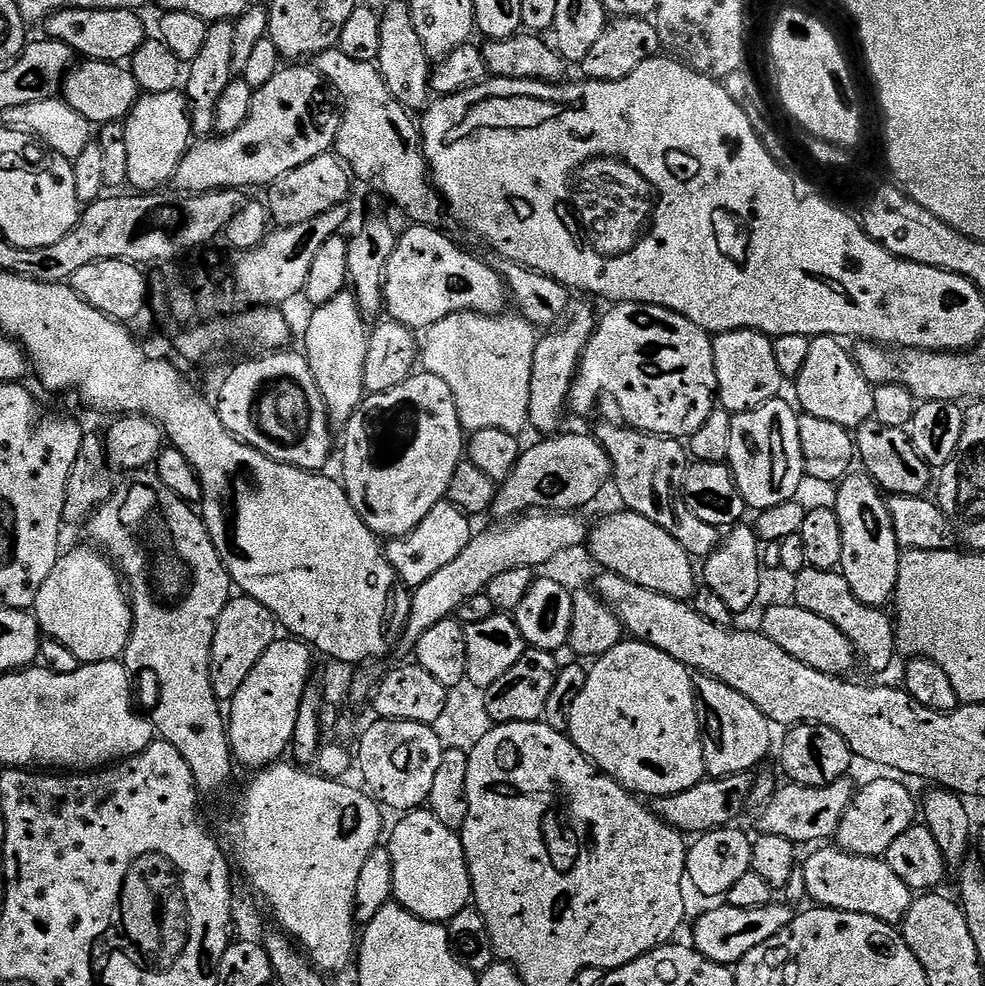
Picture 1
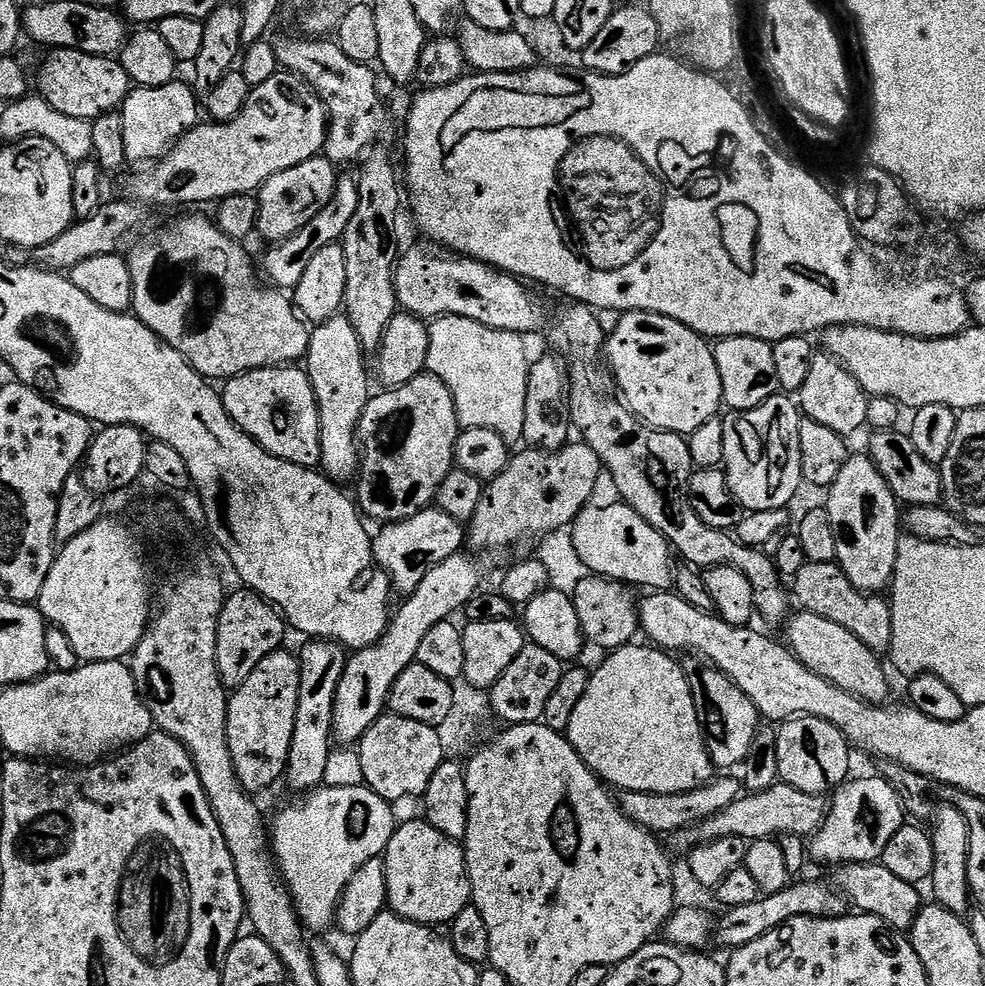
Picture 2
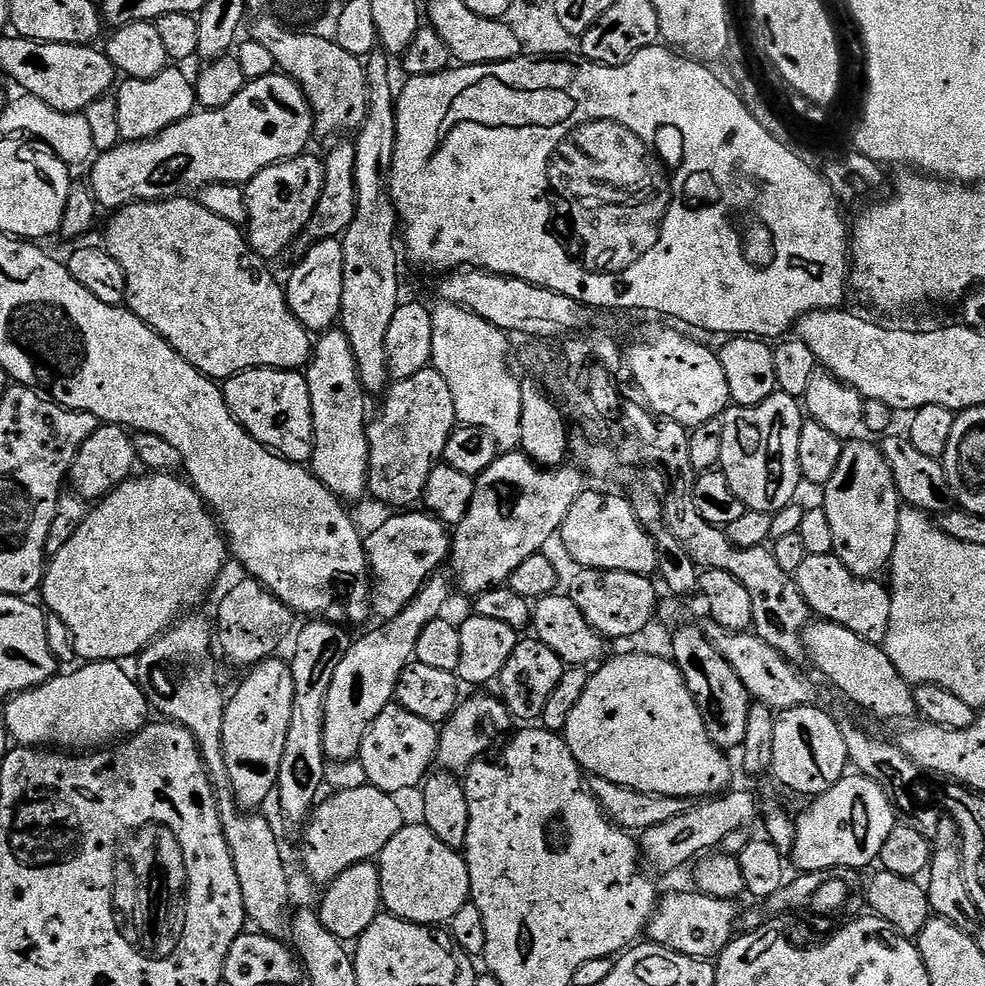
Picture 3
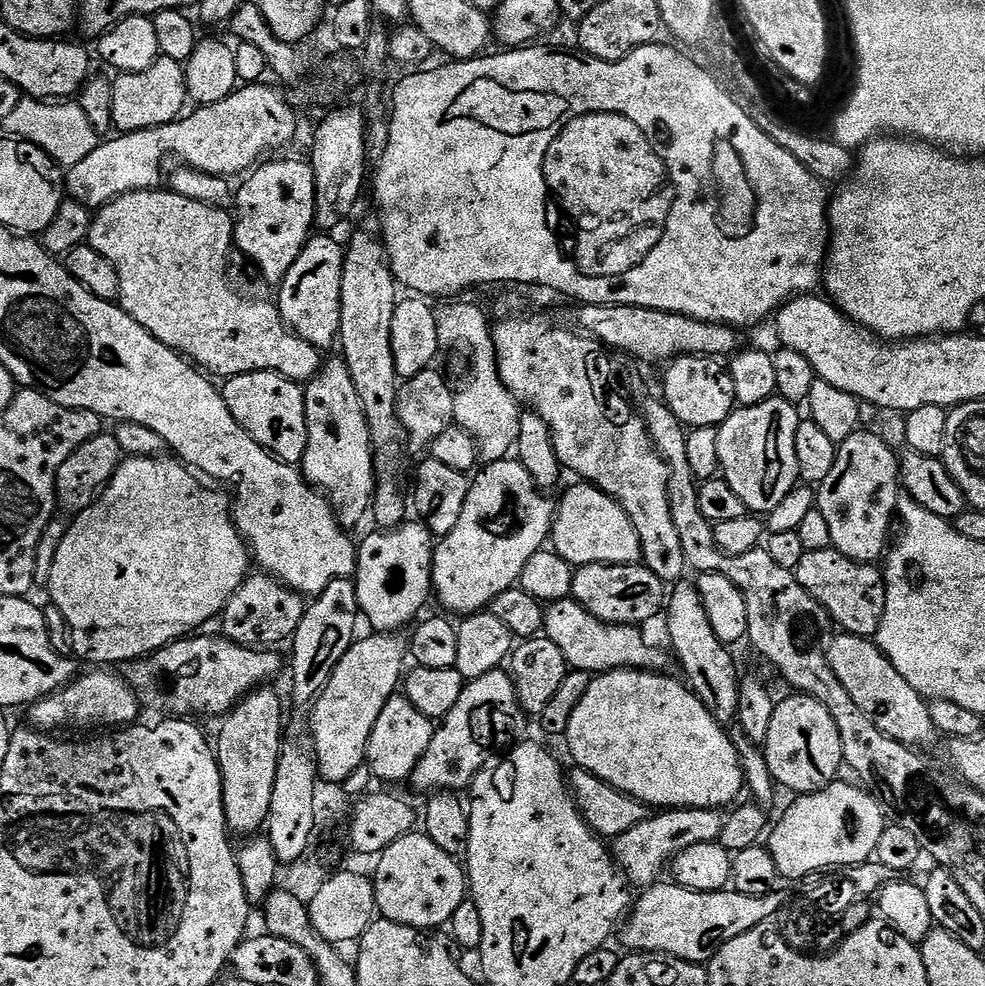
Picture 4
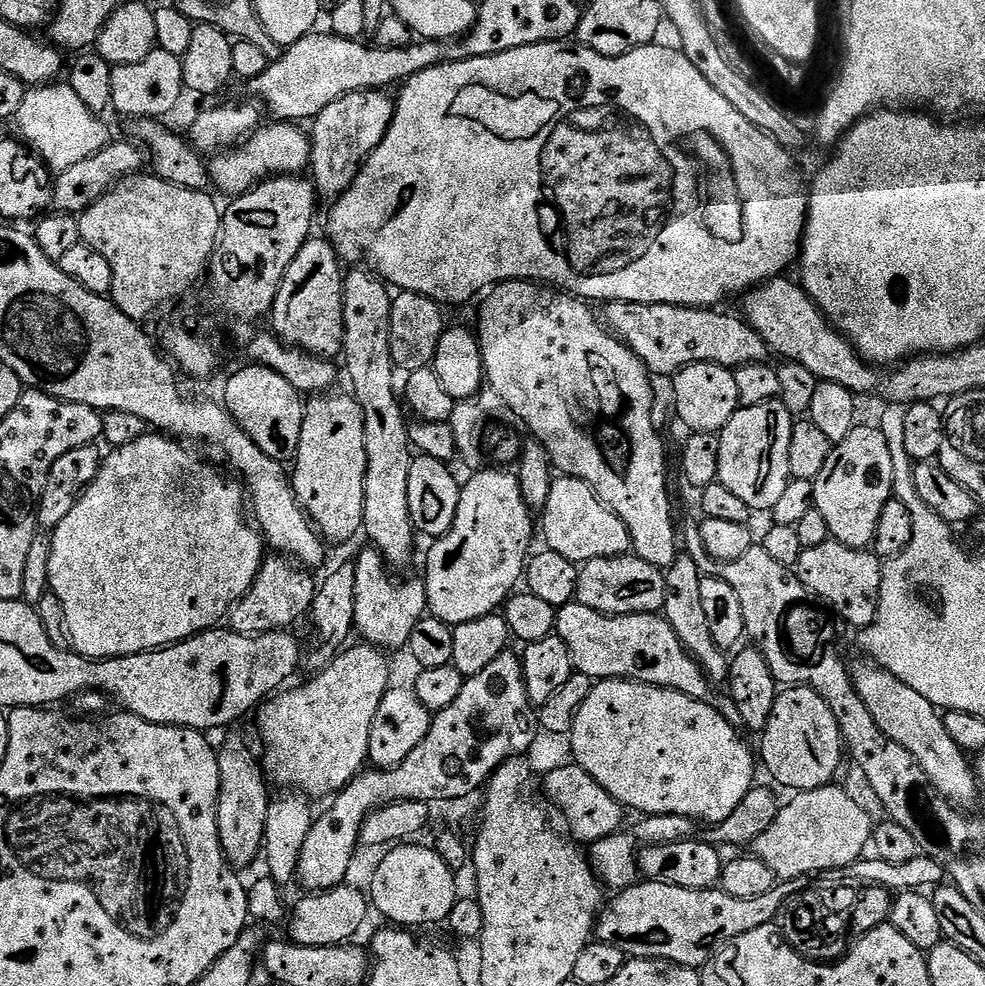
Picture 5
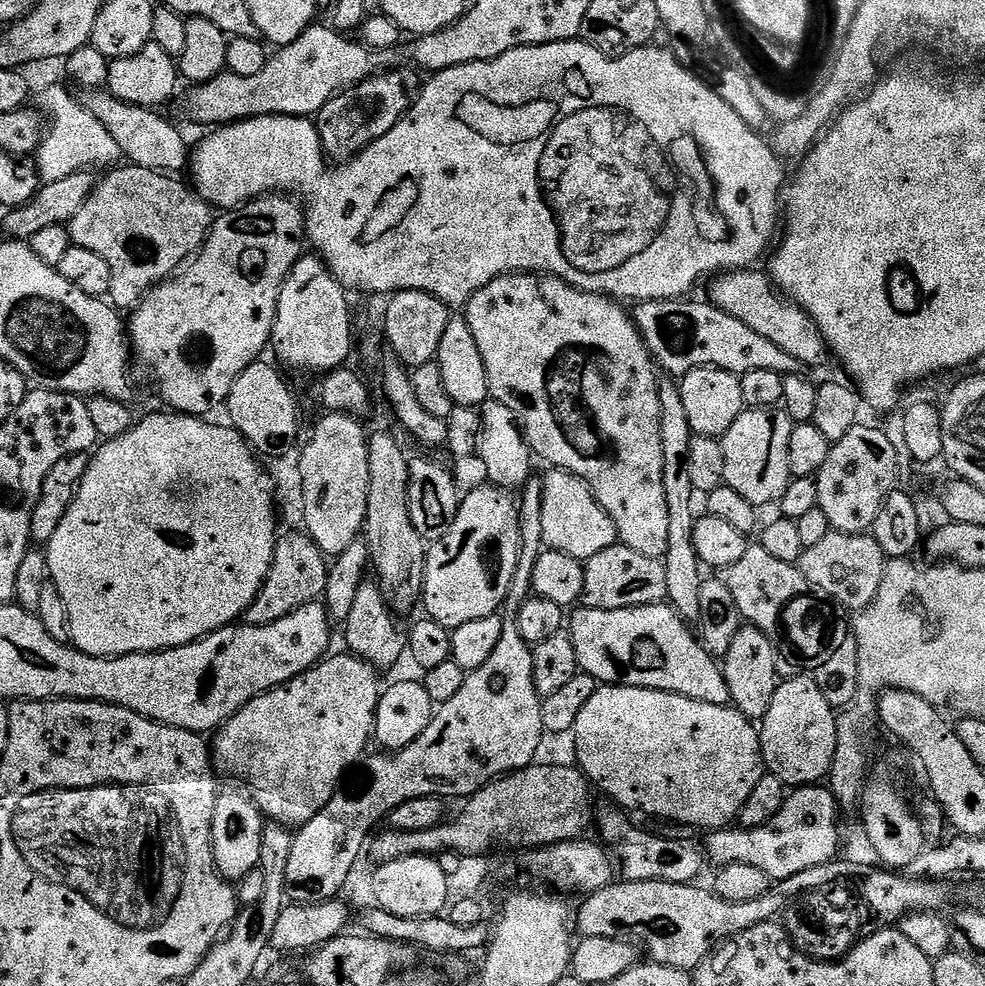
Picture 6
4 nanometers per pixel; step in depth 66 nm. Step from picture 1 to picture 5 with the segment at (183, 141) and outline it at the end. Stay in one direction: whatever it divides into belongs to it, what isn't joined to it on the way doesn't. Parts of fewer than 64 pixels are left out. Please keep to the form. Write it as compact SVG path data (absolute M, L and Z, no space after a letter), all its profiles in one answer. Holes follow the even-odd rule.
M160 47L152 49L142 62L133 64L117 64L112 69L110 78L110 94L112 108L132 120L154 120L168 118L186 96L184 87L184 61L174 54L166 54Z

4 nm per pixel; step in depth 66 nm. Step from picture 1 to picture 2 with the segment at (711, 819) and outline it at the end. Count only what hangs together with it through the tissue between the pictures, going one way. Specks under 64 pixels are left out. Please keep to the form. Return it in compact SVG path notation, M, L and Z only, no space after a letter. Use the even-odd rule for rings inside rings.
M720 774L708 781L701 788L686 790L682 794L650 794L649 792L620 792L618 807L638 826L654 832L661 837L671 837L672 833L686 826L694 826L730 806L742 795L742 784L732 774Z

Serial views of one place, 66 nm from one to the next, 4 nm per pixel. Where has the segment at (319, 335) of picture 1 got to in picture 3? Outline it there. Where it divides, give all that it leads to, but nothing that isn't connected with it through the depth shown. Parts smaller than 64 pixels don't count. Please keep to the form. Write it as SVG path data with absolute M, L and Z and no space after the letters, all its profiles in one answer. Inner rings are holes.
M329 330L315 341L312 358L306 365L308 389L310 390L310 406L312 407L312 459L310 471L319 478L328 489L340 497L341 501L356 500L368 491L368 432L364 429L364 399L366 393L358 378L358 366L354 362L354 350L350 350L350 342L346 334L339 330Z

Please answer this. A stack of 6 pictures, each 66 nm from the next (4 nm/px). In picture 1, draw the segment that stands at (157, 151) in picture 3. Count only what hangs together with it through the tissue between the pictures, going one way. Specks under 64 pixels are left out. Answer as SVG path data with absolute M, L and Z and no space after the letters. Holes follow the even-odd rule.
M284 66L279 72L274 74L274 78L270 78L270 82L266 82L266 86L255 89L252 94L252 109L246 118L246 122L242 122L242 126L238 126L238 130L233 132L223 133L219 138L200 138L189 147L188 152L185 153L180 165L176 170L174 177L174 184L177 184L179 191L184 194L195 194L198 192L219 192L221 188L234 188L237 190L245 190L244 188L260 188L263 189L269 184L273 184L278 178L282 178L286 174L290 174L290 170L298 170L298 166L302 166L306 162L310 162L310 158L318 158L325 155L335 145L336 135L340 133L340 118L341 113L334 105L328 101L329 89L326 87L324 80L316 72L315 67L312 66Z

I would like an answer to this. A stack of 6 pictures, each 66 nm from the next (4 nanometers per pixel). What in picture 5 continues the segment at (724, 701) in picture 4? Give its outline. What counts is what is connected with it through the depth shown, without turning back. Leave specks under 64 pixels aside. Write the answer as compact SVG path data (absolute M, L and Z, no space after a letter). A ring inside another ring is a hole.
M686 554L677 555L675 562L666 570L664 581L668 587L668 593L664 599L662 615L670 622L674 634L678 634L684 649L700 663L700 668L707 674L709 681L713 685L720 686L730 675L730 656L725 649L718 646L718 642L714 642L714 637L710 634L710 625L706 623L706 613L702 607L700 577L701 574L694 558Z

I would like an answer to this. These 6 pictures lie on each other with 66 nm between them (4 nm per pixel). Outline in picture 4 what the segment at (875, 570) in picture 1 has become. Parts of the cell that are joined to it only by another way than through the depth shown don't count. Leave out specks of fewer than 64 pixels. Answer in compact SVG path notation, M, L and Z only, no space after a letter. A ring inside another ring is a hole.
M858 430L839 444L834 467L818 485L815 507L830 525L832 547L859 564L876 564L889 547L888 531L897 515L896 500L902 495L900 462L892 448L883 435Z

